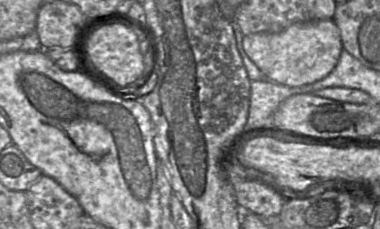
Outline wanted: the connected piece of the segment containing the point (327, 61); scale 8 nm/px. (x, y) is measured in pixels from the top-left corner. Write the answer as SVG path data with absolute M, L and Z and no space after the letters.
M331 19L294 23L276 33L244 35L243 49L267 80L299 87L326 77L337 65L343 46L339 28Z

